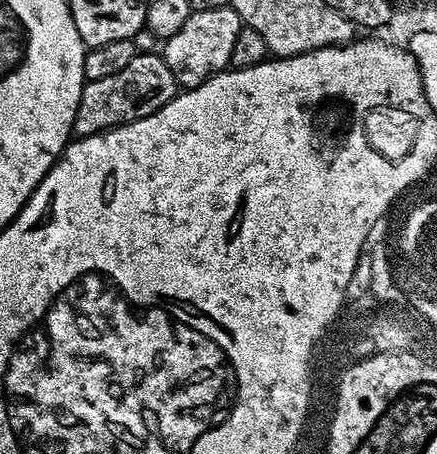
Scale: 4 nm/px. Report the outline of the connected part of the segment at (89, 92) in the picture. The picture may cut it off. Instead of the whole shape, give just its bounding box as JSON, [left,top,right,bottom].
[72,52,178,138]

